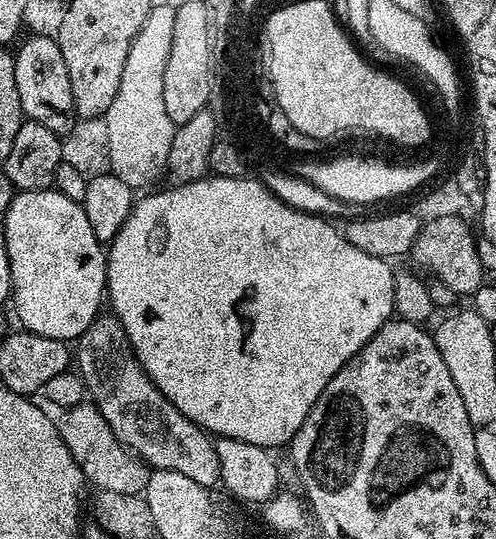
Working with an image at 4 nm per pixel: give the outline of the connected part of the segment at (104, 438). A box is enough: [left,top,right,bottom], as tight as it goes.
[29,393,152,496]

